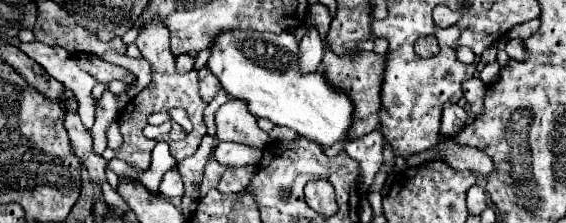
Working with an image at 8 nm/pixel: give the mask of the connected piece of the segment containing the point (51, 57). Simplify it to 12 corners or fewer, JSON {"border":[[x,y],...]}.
{"border":[[19,44],[49,76],[75,94],[79,118],[95,122],[95,80],[63,48]]}

